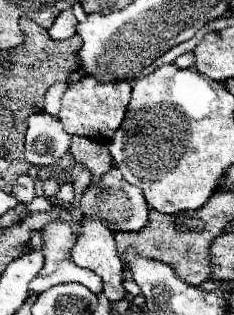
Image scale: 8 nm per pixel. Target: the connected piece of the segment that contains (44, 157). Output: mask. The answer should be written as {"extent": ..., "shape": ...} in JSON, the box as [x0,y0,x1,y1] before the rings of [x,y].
{"extent":[25,112,71,166],"shape":[[[37,112],[27,118],[25,158],[37,166],[55,164],[69,152],[71,136],[61,128],[61,120],[47,112]]]}

